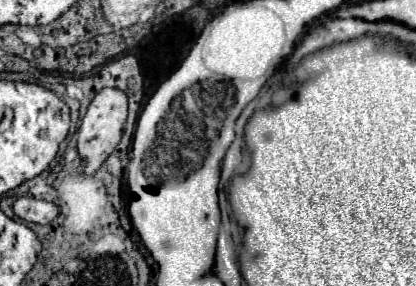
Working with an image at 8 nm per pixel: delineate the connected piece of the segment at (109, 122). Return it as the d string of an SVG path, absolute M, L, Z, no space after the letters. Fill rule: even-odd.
M102 88L100 92L96 92L78 128L78 152L86 174L94 174L110 156L110 152L118 146L126 116L128 116L128 102L126 94L120 88Z

